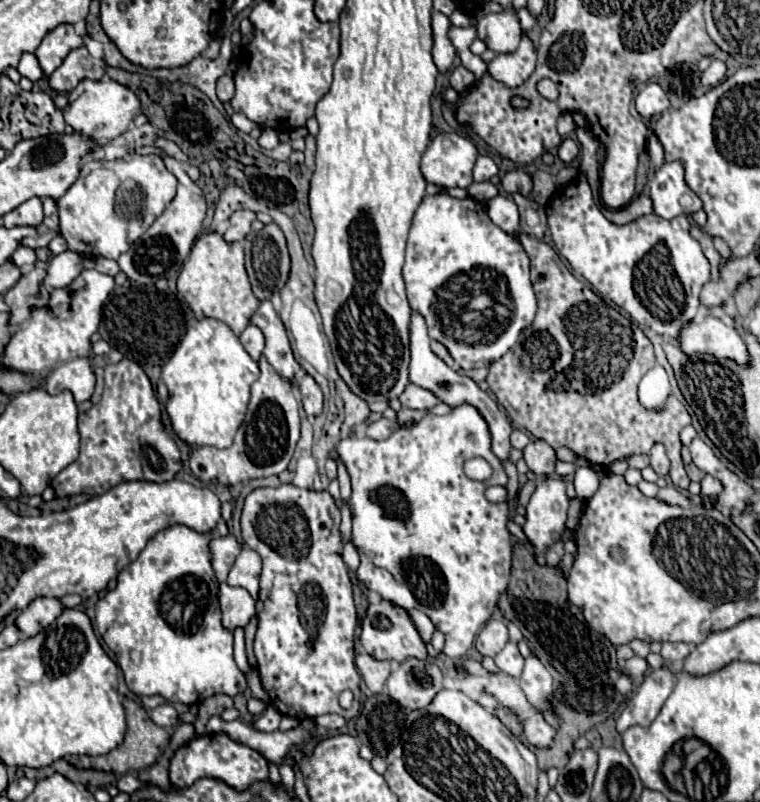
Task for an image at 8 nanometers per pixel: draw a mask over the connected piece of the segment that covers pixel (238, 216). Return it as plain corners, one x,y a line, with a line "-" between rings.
238,210
230,216
230,226
224,232
224,240
226,242
236,242
242,240
248,232
250,232
250,224
252,220
256,220
256,214
252,210

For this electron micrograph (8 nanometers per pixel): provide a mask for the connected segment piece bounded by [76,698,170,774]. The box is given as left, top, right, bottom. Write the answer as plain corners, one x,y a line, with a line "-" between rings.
124,698
124,710
126,710
126,722
128,722
128,730
126,730
124,742
118,748
114,748
112,752
102,754
102,756
80,756
78,762
76,762
78,768
94,768
94,770
104,770
104,772
124,774
128,770
148,768
150,764
156,762
156,758
160,756
160,746
168,744
168,740
170,740
170,732
166,728
156,726
150,720
148,712
138,702
134,702
130,698

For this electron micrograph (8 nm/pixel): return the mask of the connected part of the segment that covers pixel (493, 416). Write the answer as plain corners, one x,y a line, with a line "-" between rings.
412,312
412,318
410,318
410,370
408,370
408,378
416,386
420,386
424,390
430,390
440,402
448,404
450,408
456,408
460,404
474,406
480,412
480,416
488,422
488,430
490,430
490,438
492,438
492,452
500,460
508,458
508,452
510,452
510,428
512,428
508,418
500,412
498,404
484,390
480,390
480,386
472,378
454,372
452,368
446,366
444,360
440,360
430,350
428,326
426,326
426,320
422,318
422,314
418,314
418,312

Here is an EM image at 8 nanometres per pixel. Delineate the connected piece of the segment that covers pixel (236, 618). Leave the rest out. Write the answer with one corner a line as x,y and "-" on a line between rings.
226,582
220,584
220,608
222,622
228,630
234,630
236,626
246,626
256,614
252,596
244,588
234,588

